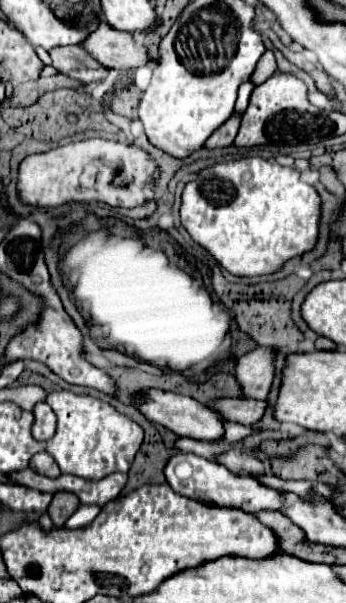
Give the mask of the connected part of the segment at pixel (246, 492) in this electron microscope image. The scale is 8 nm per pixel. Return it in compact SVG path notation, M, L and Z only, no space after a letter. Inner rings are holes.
M178 453L178 455L172 455L164 467L164 475L166 475L166 481L168 485L184 495L184 497L190 497L190 499L198 499L202 503L212 503L212 505L226 505L226 507L238 507L246 513L256 513L256 511L262 511L262 509L280 509L280 495L276 489L270 489L270 487L264 487L260 481L256 481L254 477L242 477L242 475L236 475L232 473L230 469L226 469L224 465L216 463L216 461L210 461L210 459L204 459L204 457L198 457L198 455L192 455L192 453ZM178 463L190 463L192 467L192 475L182 481L178 479L176 475L176 465Z

